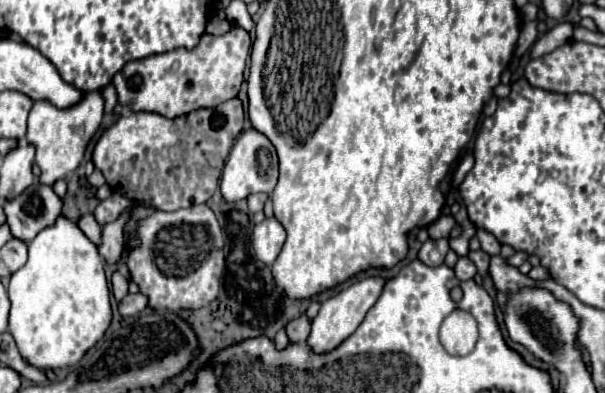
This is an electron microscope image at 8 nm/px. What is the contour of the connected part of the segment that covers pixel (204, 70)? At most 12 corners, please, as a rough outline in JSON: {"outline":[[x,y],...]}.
{"outline":[[250,34],[130,60],[122,106],[166,118],[236,96]]}

